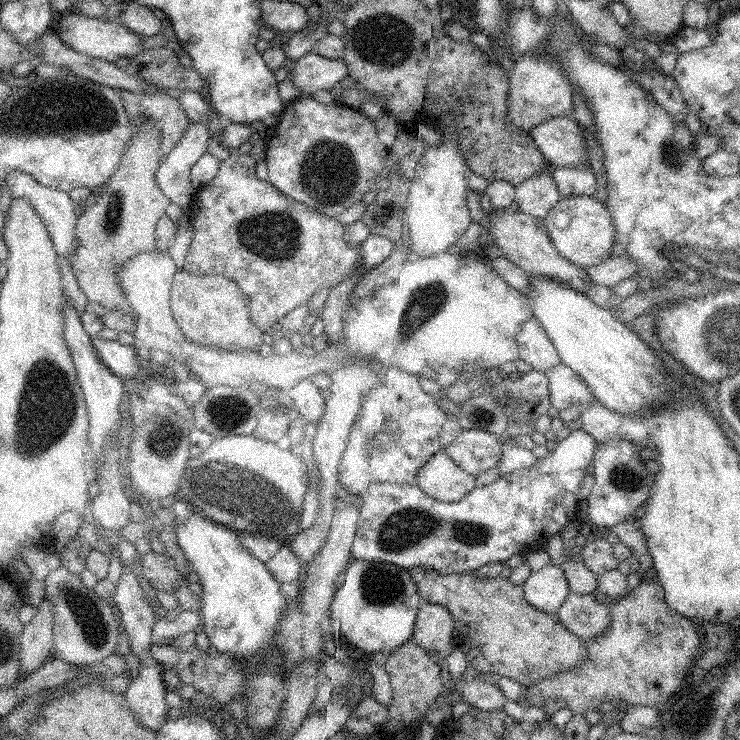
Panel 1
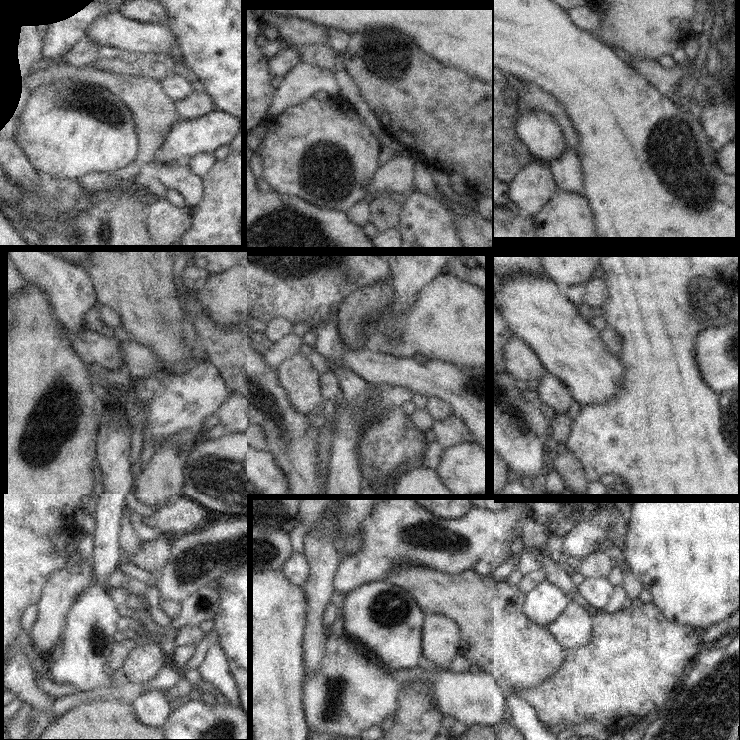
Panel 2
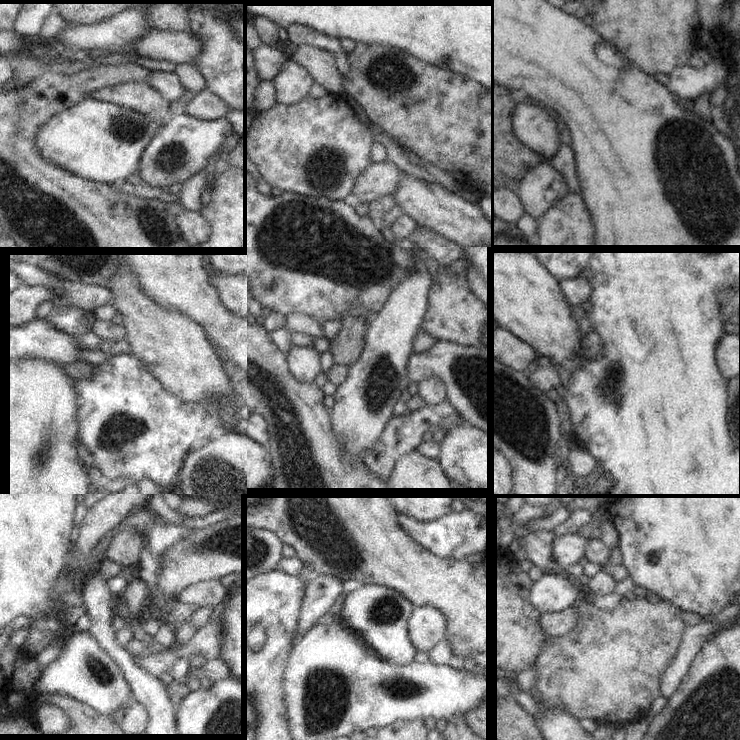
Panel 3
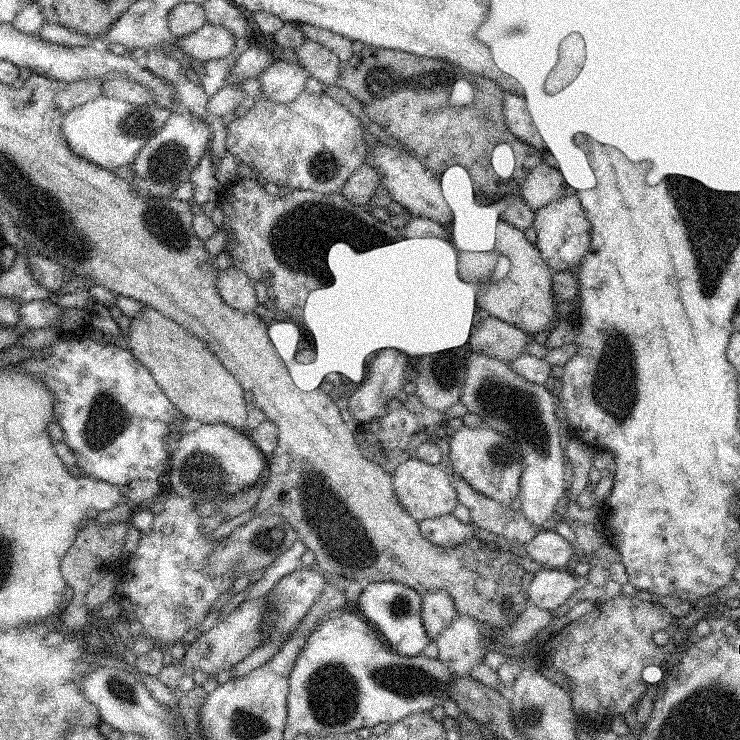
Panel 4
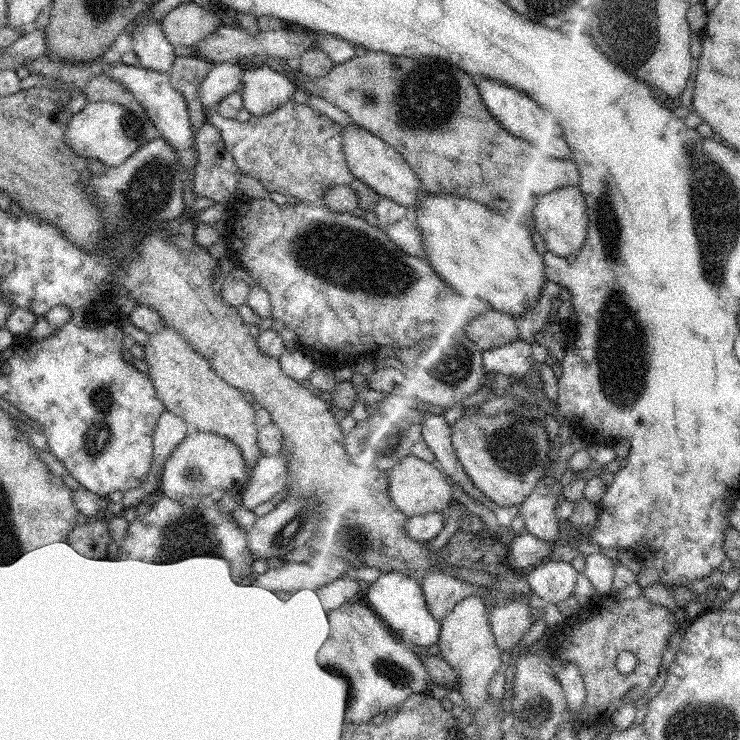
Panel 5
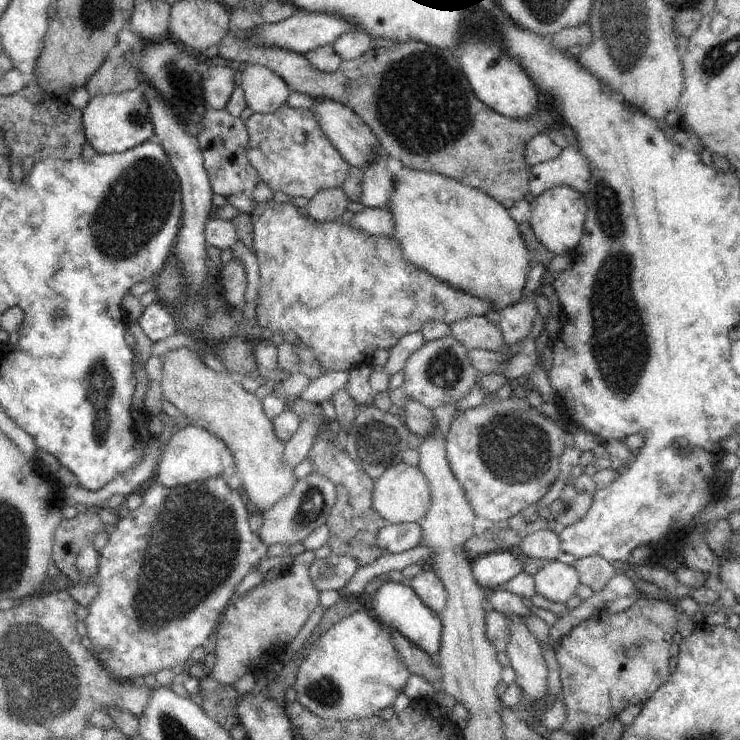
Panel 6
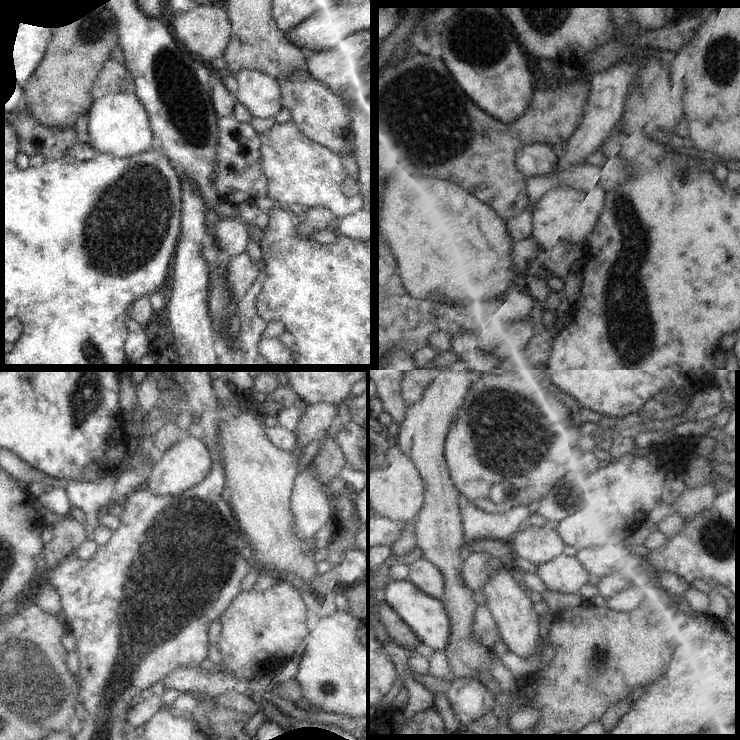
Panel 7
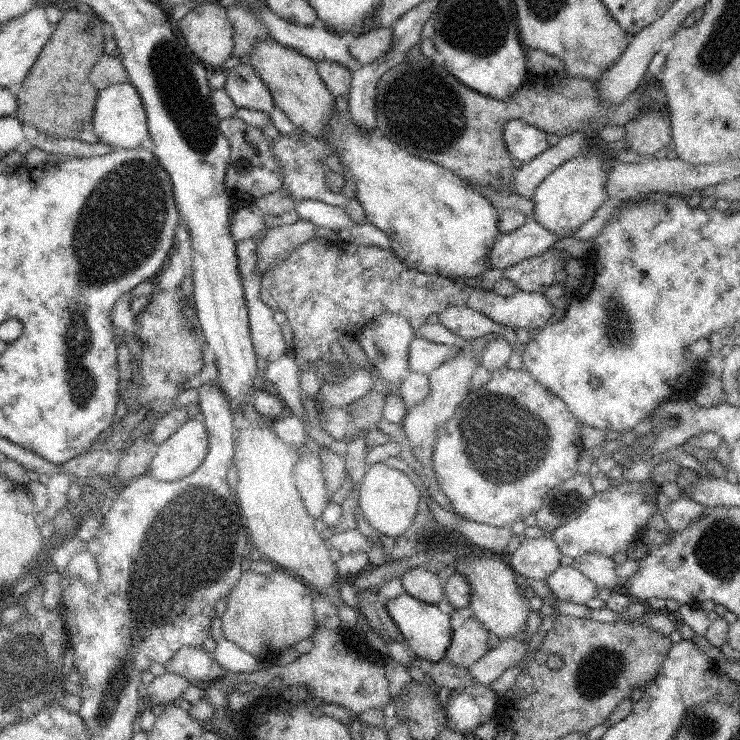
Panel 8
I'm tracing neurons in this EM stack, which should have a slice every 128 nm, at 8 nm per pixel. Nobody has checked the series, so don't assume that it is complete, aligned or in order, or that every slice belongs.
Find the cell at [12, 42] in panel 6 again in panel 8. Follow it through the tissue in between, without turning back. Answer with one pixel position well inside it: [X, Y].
[16, 51]

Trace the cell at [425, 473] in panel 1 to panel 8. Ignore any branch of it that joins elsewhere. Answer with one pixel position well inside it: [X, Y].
[388, 501]

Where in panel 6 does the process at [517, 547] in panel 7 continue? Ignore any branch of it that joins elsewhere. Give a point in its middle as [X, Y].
[543, 545]

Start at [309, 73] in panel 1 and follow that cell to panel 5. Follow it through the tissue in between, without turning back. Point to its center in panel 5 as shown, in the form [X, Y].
[266, 91]

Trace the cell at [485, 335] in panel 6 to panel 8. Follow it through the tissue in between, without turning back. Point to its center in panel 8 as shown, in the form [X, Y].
[465, 323]

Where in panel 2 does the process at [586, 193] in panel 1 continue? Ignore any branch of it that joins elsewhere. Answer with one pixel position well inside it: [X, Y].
[566, 172]

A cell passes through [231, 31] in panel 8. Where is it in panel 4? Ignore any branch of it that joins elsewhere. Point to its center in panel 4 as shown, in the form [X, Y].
[189, 18]

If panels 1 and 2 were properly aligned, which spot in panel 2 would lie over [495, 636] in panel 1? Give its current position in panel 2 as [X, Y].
[494, 653]

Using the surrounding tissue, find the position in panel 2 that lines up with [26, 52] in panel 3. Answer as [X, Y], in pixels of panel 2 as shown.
[24, 47]

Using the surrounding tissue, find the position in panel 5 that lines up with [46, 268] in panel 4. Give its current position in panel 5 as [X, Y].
[44, 273]

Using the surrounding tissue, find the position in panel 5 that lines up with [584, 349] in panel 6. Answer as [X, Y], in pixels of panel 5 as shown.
[586, 344]

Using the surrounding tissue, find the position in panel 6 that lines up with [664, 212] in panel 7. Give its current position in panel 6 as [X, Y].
[653, 216]

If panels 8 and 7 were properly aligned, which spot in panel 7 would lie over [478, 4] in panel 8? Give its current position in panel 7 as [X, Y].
[479, 14]

